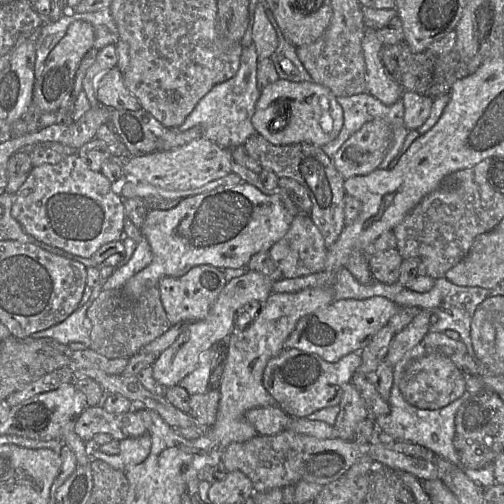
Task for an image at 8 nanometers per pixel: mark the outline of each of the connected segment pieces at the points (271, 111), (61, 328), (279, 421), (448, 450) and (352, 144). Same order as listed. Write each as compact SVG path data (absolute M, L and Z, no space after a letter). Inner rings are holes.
M278 79L260 91L251 123L259 135L274 145L311 143L322 147L334 140L343 126L343 109L337 97L313 81ZM281 124L281 127L278 125Z
M103 280L99 285L95 286L92 289L92 293L88 301L83 306L79 306L64 321L51 326L46 330L33 333L30 337L35 339L51 338L66 345L69 345L72 342L80 342L89 348L91 345L91 321L87 317L87 311L100 295L102 285L105 281L106 280Z
M279 406L252 408L245 413L246 419L259 435L276 435L286 430L292 417Z
M429 331L394 365L393 385L388 400L390 412L377 417L375 422L379 431L385 432L395 440L419 444L432 450L437 456L443 456L486 489L496 483L494 464L489 463L476 470L463 467L453 445L455 416L465 397L449 399L451 387L446 385L446 381L448 382L448 378L451 378L451 381L465 381L457 371L460 370L461 361L467 352L467 347L461 339L451 339L444 332Z
M382 119L365 123L332 157L344 179L367 175L379 167L392 141L392 129Z

